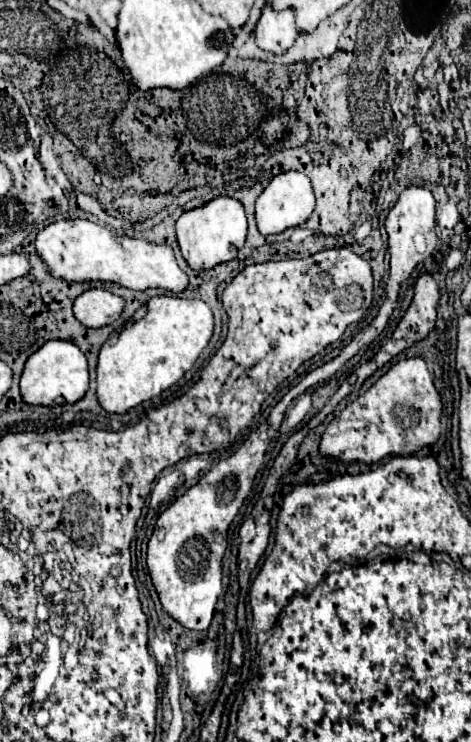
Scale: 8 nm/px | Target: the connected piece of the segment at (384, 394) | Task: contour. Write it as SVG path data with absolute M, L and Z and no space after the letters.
M406 358L380 376L364 394L348 404L322 434L320 452L344 462L380 462L386 456L408 456L440 436L442 400L422 358Z

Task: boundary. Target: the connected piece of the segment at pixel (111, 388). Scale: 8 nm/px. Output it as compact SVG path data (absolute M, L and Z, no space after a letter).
M154 296L126 322L118 340L104 342L98 356L98 402L106 412L122 414L176 384L192 368L214 330L206 302L176 296Z

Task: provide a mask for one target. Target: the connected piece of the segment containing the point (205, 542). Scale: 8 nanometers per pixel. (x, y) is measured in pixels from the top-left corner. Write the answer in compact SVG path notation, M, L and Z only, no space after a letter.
M358 342L348 344L334 360L312 370L306 378L302 378L288 394L274 406L268 420L258 426L256 432L248 436L248 440L226 460L216 462L206 476L198 480L196 486L188 488L176 502L172 502L158 518L156 528L148 540L148 572L152 584L160 596L162 608L182 626L190 630L206 630L212 622L216 600L222 592L222 556L226 552L226 532L238 514L240 506L248 498L256 472L264 464L264 454L270 444L270 432L278 430L284 418L288 404L302 394L304 390L316 386L318 382L333 377L342 366L358 352Z

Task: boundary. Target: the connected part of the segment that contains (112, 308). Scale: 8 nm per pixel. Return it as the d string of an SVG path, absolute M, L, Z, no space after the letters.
M92 288L74 300L74 316L88 328L112 324L124 310L124 300L102 288Z

